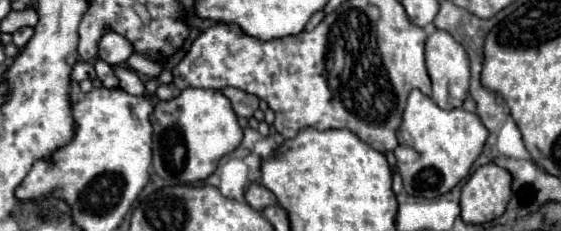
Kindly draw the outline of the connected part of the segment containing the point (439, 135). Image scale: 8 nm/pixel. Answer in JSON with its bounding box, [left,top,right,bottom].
[393,89,489,199]

